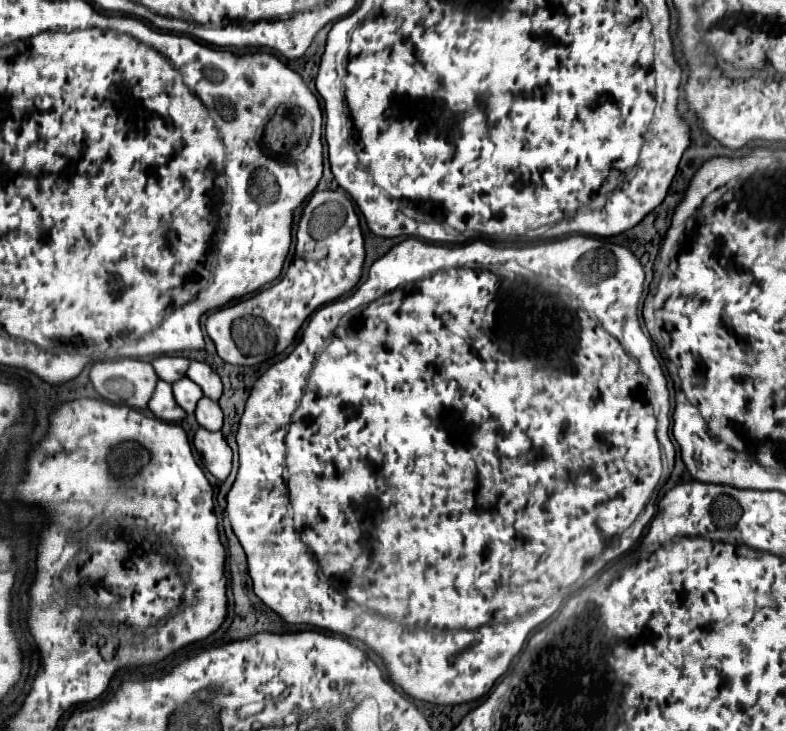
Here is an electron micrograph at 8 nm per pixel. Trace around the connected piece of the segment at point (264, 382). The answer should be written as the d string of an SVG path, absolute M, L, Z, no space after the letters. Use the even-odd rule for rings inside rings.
M572 234L572 236L564 236L564 238L556 238L556 240L548 240L548 242L540 242L540 244L532 244L532 246L522 246L522 248L490 246L483 240L475 240L469 244L462 244L462 246L438 246L438 244L428 244L428 242L422 242L422 240L408 238L408 240L400 242L398 246L394 246L392 250L388 250L382 258L378 258L370 266L368 278L366 278L364 284L360 284L352 294L346 294L346 296L342 296L342 298L338 298L330 304L324 304L320 310L316 310L312 314L310 322L302 330L302 338L300 338L298 346L282 362L276 362L274 366L270 366L258 378L258 382L254 384L252 394L246 402L246 410L240 418L240 428L238 428L238 434L236 434L238 452L240 452L240 468L238 468L234 484L228 492L226 512L230 516L234 534L238 536L240 544L244 544L244 552L246 552L246 558L248 558L248 574L252 574L256 596L288 624L318 626L318 628L324 628L324 630L330 630L330 632L336 632L336 634L342 634L342 636L348 636L348 638L358 638L358 640L366 642L384 660L384 664L390 672L390 678L398 686L402 686L402 690L406 694L410 694L412 698L418 698L418 700L424 700L424 702L434 702L434 704L462 704L462 702L472 702L472 700L482 698L494 686L494 682L508 670L512 658L520 652L520 648L526 642L530 630L534 630L544 620L548 620L560 608L564 596L568 598L572 592L582 588L582 584L586 580L590 580L594 574L600 572L600 564L596 562L596 558L600 558L604 554L604 550L610 548L614 542L616 542L618 556L624 554L640 538L644 526L656 514L656 507L648 506L648 498L652 496L652 490L656 488L656 484L660 480L660 472L662 472L662 467L665 467L665 463L674 465L676 451L668 435L670 403L666 378L664 378L659 359L654 354L652 340L642 330L640 318L638 318L644 278L646 278L646 274L644 274L644 268L642 268L640 260L628 248L618 246L618 244L610 244L602 238L598 240L594 236L584 236L584 234ZM522 320L538 320L538 348L534 346L530 356L526 356L526 358L518 358L518 354L526 354L526 352L522 352L524 346L520 346L522 340L516 336L516 324L520 324ZM548 338L558 340L558 342L576 342L576 344L548 344Z

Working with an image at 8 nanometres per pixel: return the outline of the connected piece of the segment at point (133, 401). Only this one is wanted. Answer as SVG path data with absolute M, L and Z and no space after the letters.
M118 358L118 360L108 360L108 362L94 362L90 366L90 382L102 398L106 398L114 404L126 404L126 406L144 410L154 392L158 376L156 376L154 368L150 366L150 362L146 362L146 360Z

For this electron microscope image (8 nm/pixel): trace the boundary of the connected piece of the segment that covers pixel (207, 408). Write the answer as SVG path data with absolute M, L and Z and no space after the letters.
M206 396L200 398L200 402L196 406L196 420L206 430L212 430L212 432L220 430L222 428L222 410L220 410L218 402L208 400Z

